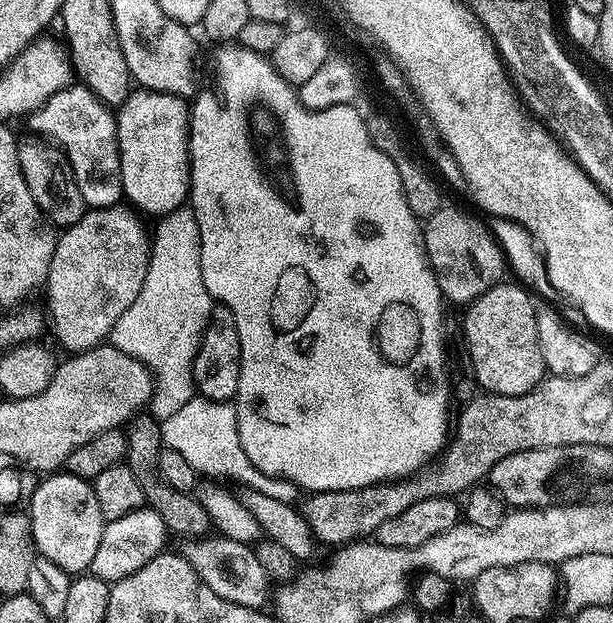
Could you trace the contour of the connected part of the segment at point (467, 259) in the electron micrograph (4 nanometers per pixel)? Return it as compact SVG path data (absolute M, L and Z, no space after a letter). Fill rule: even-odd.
M442 205L433 216L424 220L423 230L429 268L435 273L442 296L448 302L450 299L453 303L468 305L506 278L505 255L484 222L464 215L457 207Z

